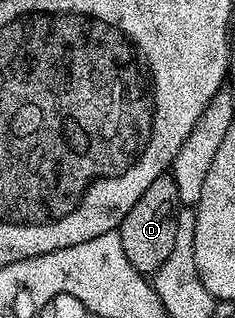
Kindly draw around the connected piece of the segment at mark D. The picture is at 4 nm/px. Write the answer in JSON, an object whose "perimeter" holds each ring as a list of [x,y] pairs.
{"perimeter":[[[167,173],[152,181],[144,193],[140,193],[140,201],[128,209],[124,221],[117,229],[120,241],[124,245],[124,257],[132,261],[132,265],[141,275],[150,277],[168,261],[168,253],[172,253],[172,245],[176,245],[176,225],[178,212],[183,206],[176,193],[176,181],[173,174]]]}

